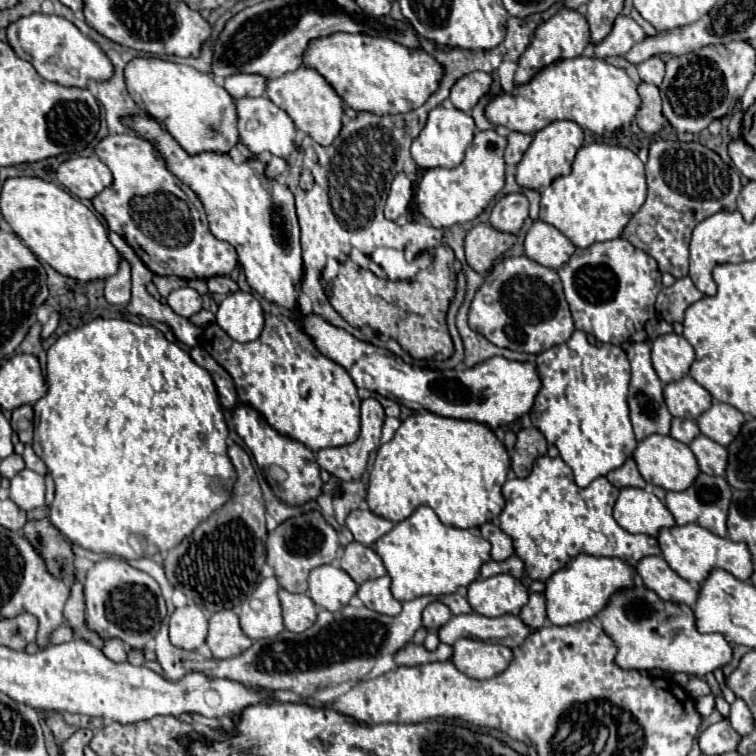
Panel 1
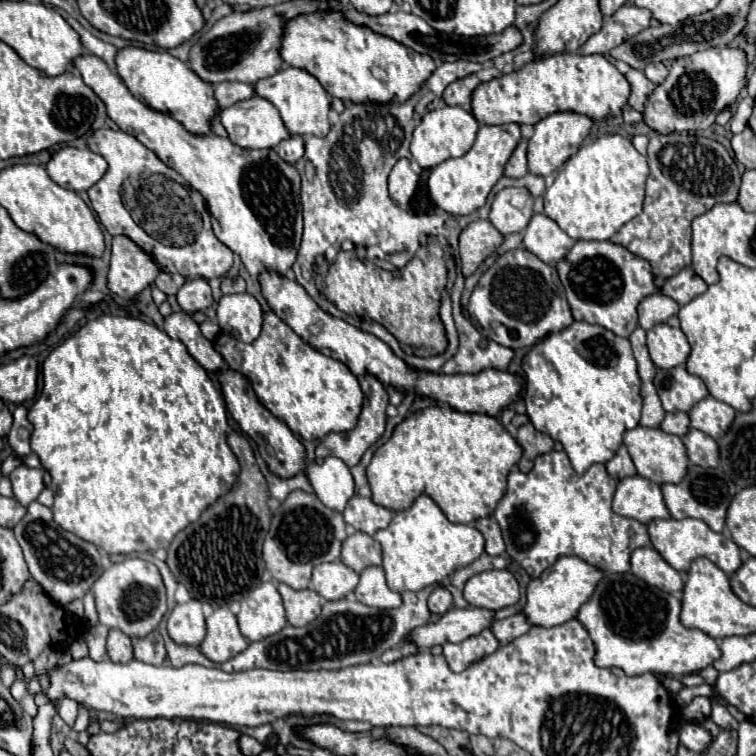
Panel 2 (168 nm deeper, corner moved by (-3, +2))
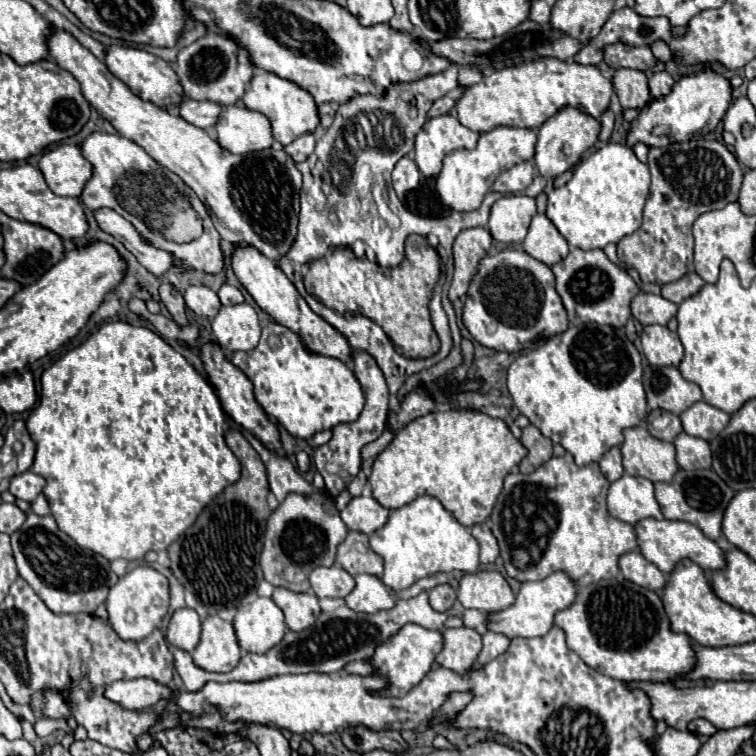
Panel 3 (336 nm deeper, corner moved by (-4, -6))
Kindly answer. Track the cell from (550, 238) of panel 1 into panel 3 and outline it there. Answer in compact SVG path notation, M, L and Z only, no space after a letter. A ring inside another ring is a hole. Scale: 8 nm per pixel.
M536 214L532 218L530 230L528 230L522 246L524 246L524 252L528 252L532 258L544 262L546 266L552 266L552 264L564 260L564 256L568 256L568 252L570 252L564 236L544 214Z

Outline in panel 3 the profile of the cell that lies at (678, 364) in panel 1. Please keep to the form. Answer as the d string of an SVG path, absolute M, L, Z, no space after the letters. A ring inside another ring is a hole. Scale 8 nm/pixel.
M646 326L640 334L642 352L652 366L680 366L684 358L684 346L676 332L670 332L666 326Z

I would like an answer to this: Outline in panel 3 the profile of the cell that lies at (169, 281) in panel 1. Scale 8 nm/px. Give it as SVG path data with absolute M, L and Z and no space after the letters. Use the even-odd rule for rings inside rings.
M162 284L160 286L160 298L166 304L168 312L172 314L172 320L178 326L188 326L188 318L186 318L186 306L182 300L182 294L172 286L172 284Z

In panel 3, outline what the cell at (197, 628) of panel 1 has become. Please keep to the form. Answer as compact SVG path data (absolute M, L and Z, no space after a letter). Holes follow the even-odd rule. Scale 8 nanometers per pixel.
M178 608L168 624L166 638L172 646L192 652L200 642L200 616L192 608Z

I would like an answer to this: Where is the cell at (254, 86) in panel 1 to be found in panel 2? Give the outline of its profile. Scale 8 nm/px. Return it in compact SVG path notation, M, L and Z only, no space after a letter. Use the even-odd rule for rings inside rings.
M213 84L213 92L215 92L215 100L217 100L219 110L225 110L231 104L251 98L255 94L251 84Z

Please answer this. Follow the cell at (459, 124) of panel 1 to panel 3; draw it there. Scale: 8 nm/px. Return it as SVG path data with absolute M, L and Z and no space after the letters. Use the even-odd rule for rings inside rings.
M452 114L430 118L416 136L416 166L426 176L438 176L442 160L454 150L476 148L480 134L462 126Z

